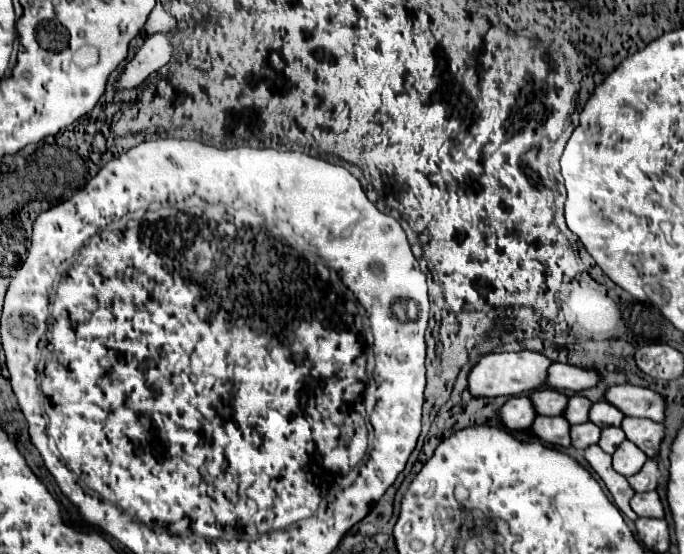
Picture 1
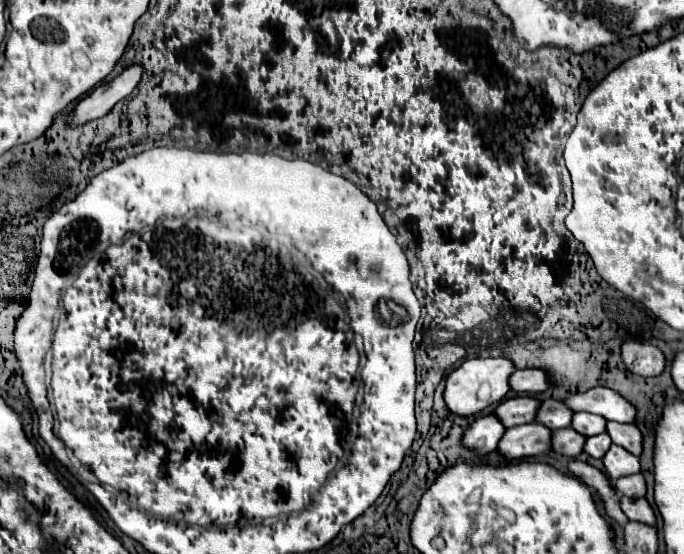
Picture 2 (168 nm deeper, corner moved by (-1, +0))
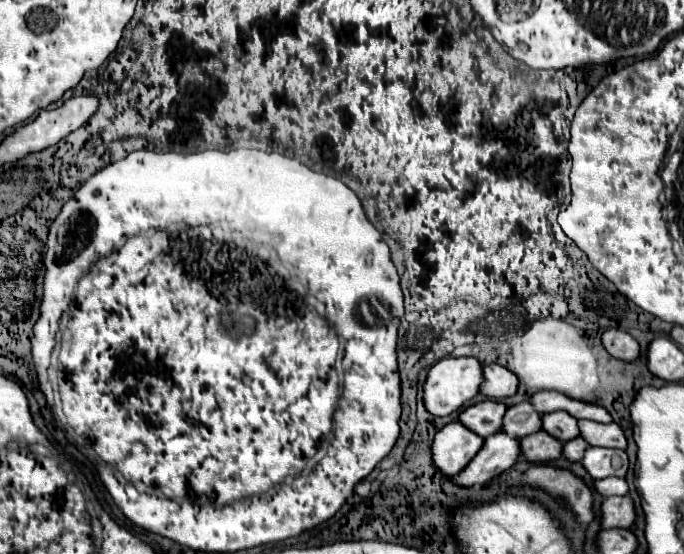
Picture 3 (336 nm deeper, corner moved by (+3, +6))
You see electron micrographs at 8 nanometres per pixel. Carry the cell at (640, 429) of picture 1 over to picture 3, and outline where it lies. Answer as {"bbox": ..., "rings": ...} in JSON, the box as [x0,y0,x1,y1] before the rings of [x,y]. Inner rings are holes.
{"bbox":[579,420,627,448],"rings":[[[579,420],[581,436],[591,444],[591,446],[605,446],[605,448],[627,448],[627,438],[623,434],[623,428],[617,422],[589,422],[589,420]]]}

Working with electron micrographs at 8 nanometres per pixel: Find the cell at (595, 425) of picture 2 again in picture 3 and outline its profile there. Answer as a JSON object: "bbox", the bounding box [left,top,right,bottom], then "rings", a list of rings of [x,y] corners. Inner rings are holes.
{"bbox":[543,412,579,442],"rings":[[[551,412],[543,416],[543,430],[567,442],[579,434],[579,424],[577,418],[571,418],[567,412]]]}

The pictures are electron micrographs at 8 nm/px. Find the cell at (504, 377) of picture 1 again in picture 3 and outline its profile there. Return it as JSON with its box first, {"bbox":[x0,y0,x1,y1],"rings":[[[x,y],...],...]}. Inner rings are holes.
{"bbox":[423,356,483,416],"rings":[[[473,356],[443,358],[427,374],[427,382],[423,386],[423,400],[433,416],[449,416],[457,412],[465,402],[475,398],[481,390],[481,384],[483,384],[483,364],[477,358]]]}

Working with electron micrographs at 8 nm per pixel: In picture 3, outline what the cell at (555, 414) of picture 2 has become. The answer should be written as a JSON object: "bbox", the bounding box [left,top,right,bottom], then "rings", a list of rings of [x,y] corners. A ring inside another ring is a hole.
{"bbox":[503,402,543,438],"rings":[[[521,402],[507,410],[503,430],[515,438],[525,438],[533,432],[539,432],[539,418],[543,418],[543,414],[535,412],[531,402]]]}

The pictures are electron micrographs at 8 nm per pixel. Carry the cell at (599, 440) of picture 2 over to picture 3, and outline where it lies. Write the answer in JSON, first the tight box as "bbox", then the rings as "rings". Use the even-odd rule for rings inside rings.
{"bbox":[563,436,589,462],"rings":[[[577,436],[577,438],[573,438],[571,442],[565,442],[565,446],[563,446],[563,456],[569,458],[571,462],[577,462],[577,460],[583,458],[583,454],[585,454],[587,448],[589,448],[587,442],[583,442],[583,438]]]}

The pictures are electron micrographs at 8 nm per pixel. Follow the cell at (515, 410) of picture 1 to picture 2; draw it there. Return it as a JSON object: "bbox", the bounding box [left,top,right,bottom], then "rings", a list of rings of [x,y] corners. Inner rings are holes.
{"bbox":[461,414,505,456],"rings":[[[487,414],[467,426],[467,432],[461,436],[461,444],[477,456],[487,456],[497,448],[503,432],[505,428],[499,424],[499,420],[495,420],[493,414]]]}

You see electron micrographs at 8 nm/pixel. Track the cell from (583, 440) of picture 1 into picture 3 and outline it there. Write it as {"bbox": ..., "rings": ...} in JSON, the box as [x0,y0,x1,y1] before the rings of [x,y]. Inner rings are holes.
{"bbox":[521,430,563,462],"rings":[[[543,430],[527,436],[521,440],[523,458],[535,460],[535,462],[549,462],[557,460],[563,454],[563,442],[557,438],[551,438],[551,434],[543,434]]]}

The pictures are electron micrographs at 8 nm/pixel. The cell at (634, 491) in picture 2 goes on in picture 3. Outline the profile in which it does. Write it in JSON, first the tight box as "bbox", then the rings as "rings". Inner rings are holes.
{"bbox":[595,478,629,496],"rings":[[[603,478],[595,480],[595,488],[603,496],[623,496],[629,492],[627,480],[625,478]]]}

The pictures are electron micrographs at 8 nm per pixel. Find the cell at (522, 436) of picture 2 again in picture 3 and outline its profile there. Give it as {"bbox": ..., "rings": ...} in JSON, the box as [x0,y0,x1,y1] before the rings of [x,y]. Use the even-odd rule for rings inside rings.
{"bbox":[453,432,521,486],"rings":[[[495,432],[491,438],[485,438],[479,454],[457,474],[453,480],[461,486],[483,484],[497,474],[515,466],[521,456],[521,444],[517,438],[509,438],[507,432]]]}

